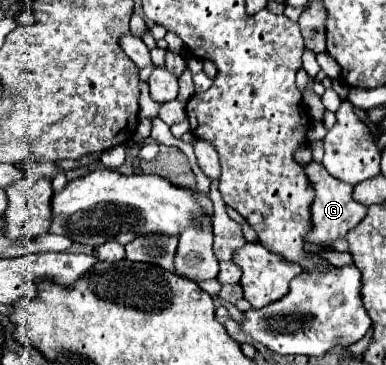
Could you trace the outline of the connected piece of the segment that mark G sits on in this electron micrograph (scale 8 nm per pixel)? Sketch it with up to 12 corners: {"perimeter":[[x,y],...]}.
{"perimeter":[[321,162],[305,166],[315,190],[307,240],[345,238],[367,208]]}

